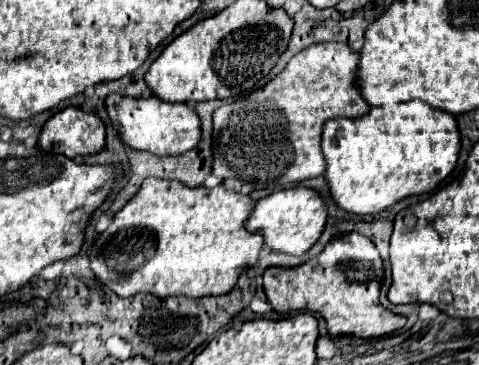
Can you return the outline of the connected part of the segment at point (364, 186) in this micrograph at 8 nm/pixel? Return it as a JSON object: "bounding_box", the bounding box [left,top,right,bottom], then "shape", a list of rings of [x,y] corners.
{"bounding_box":[322,100,460,216],"shape":[[[408,100],[392,106],[374,106],[368,110],[368,114],[358,118],[328,120],[322,130],[322,152],[326,160],[324,178],[328,182],[332,200],[346,212],[366,216],[378,214],[406,196],[432,192],[442,180],[446,180],[458,160],[460,134],[452,114],[418,100]]]}

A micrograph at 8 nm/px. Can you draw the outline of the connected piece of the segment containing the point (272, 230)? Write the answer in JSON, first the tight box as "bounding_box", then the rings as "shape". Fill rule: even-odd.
{"bounding_box":[246,186,326,256],"shape":[[[304,186],[284,188],[258,200],[254,204],[250,218],[246,220],[246,228],[250,232],[258,232],[264,236],[264,246],[292,256],[306,254],[320,238],[324,224],[326,224],[326,204],[322,202],[322,196],[316,190]]]}

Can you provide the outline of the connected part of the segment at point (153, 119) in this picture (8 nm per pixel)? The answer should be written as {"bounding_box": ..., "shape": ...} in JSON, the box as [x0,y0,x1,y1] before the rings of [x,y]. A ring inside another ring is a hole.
{"bounding_box":[106,94,200,156],"shape":[[[110,94],[106,98],[106,112],[110,122],[118,126],[118,134],[132,150],[152,152],[156,156],[176,156],[196,148],[200,140],[200,120],[188,104],[162,102],[156,96],[130,98],[122,94]]]}

